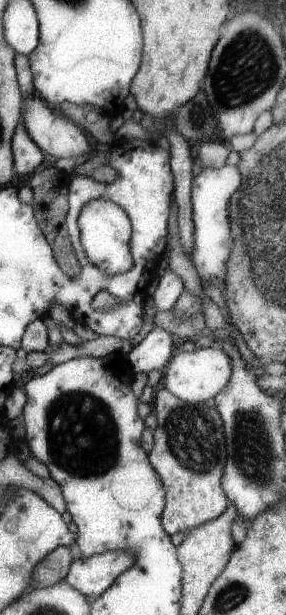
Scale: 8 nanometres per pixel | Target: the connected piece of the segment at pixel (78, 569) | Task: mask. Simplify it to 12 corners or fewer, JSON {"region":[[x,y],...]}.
{"region":[[123,550],[74,559],[63,580],[99,597],[135,563]]}

